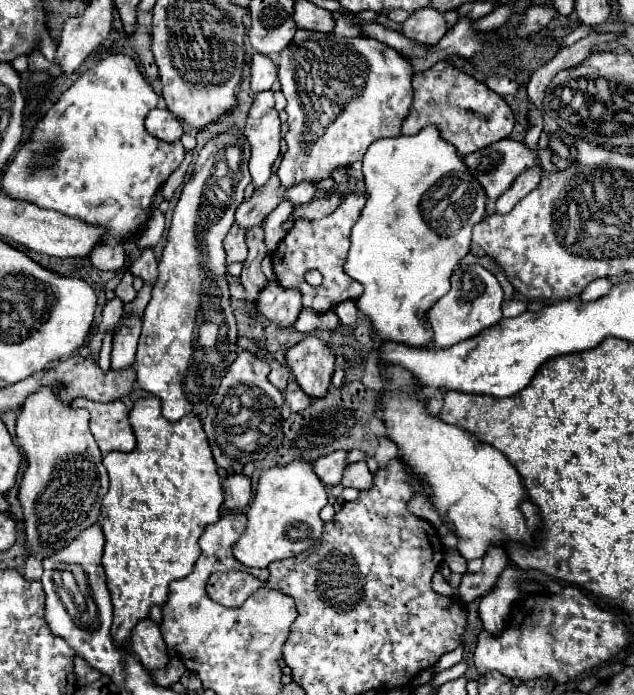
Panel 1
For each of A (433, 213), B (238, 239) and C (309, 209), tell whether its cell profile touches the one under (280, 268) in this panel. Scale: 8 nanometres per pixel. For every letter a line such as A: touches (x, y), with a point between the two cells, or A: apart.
A: touches (349, 248)
B: apart
C: touches (323, 216)

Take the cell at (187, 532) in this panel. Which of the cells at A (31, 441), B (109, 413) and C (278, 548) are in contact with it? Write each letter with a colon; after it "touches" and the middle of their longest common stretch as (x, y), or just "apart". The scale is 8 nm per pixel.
A: touches (107, 490)
B: touches (134, 437)
C: apart

